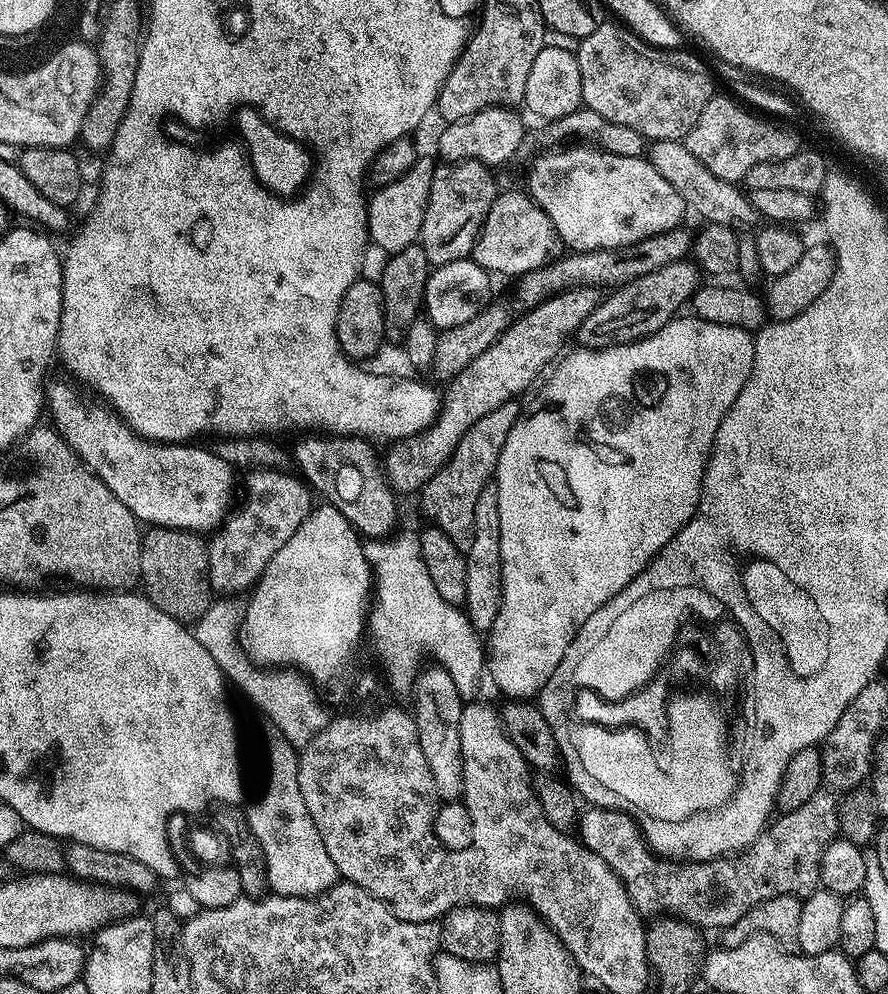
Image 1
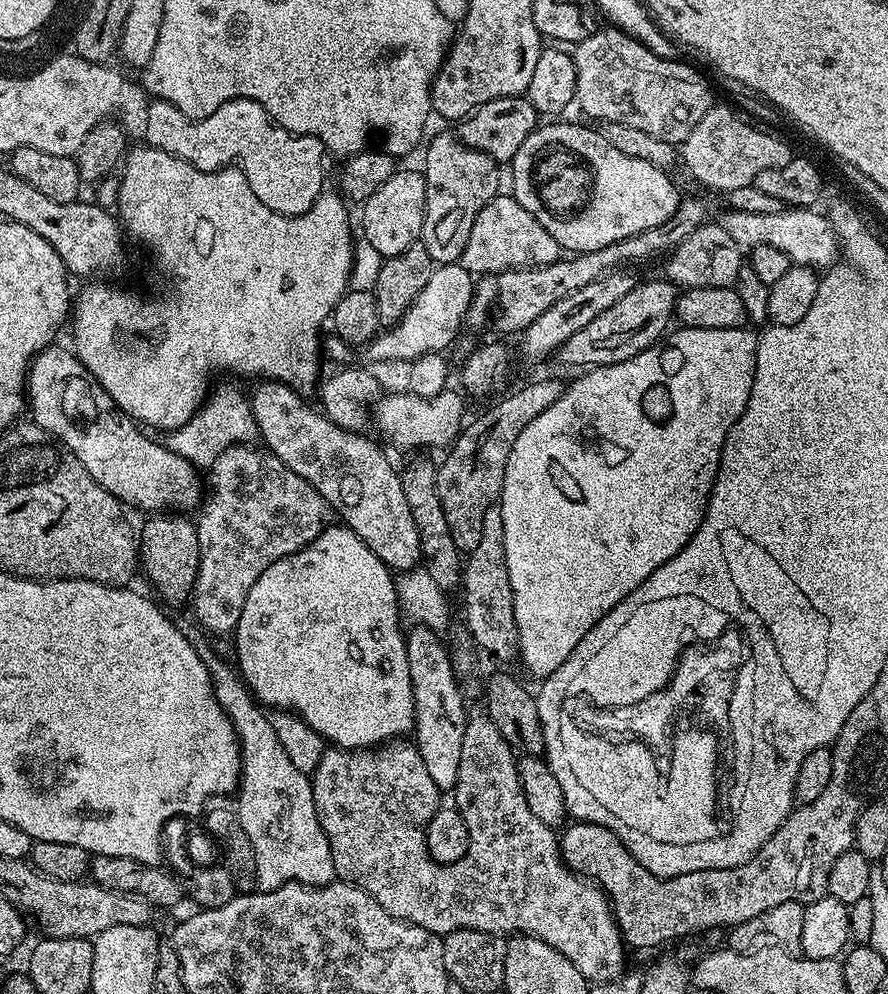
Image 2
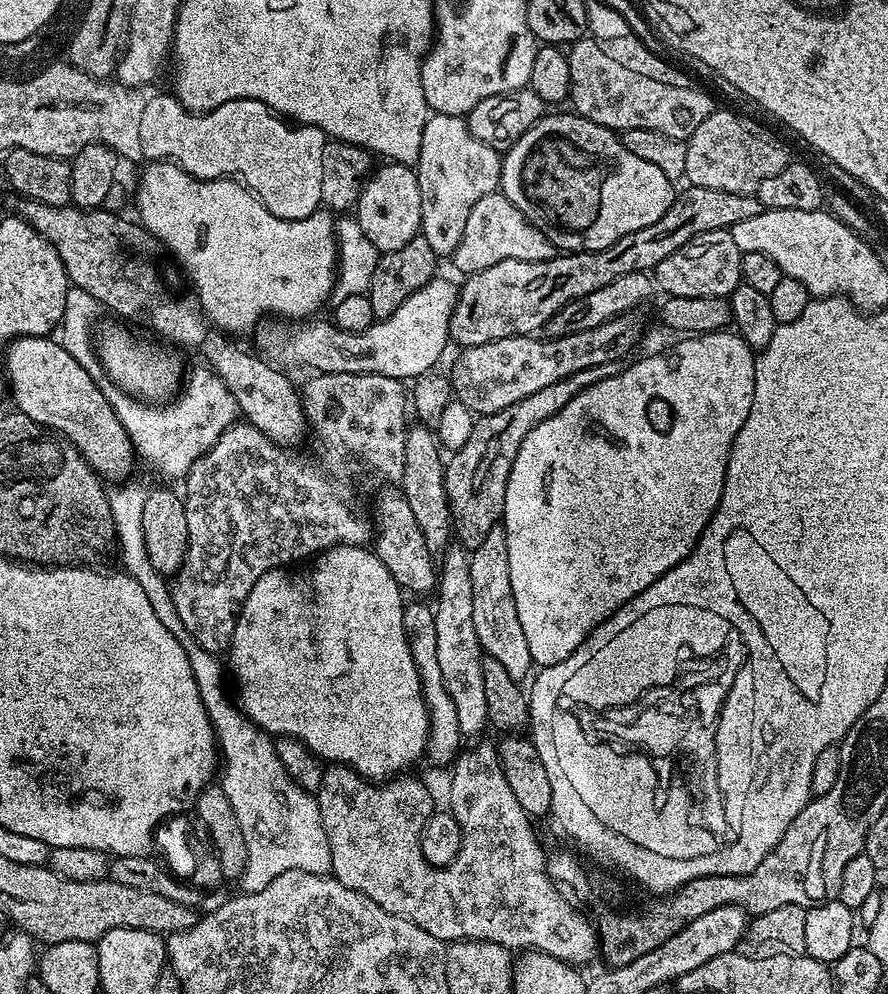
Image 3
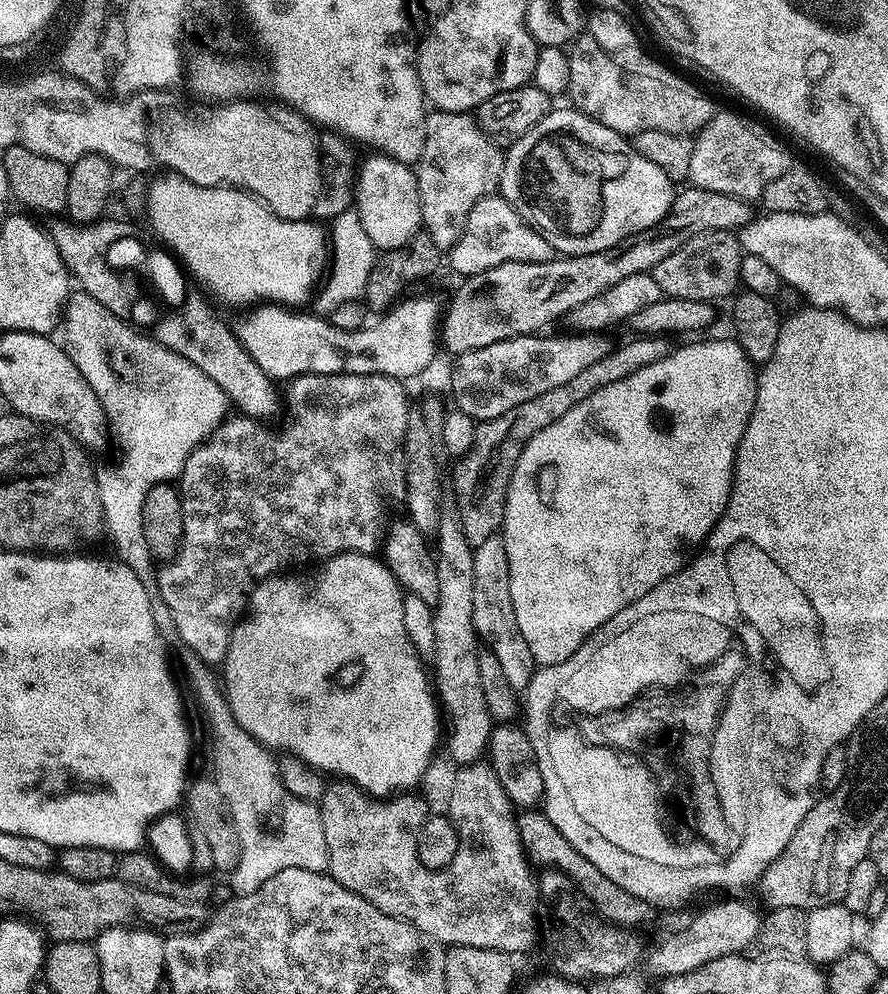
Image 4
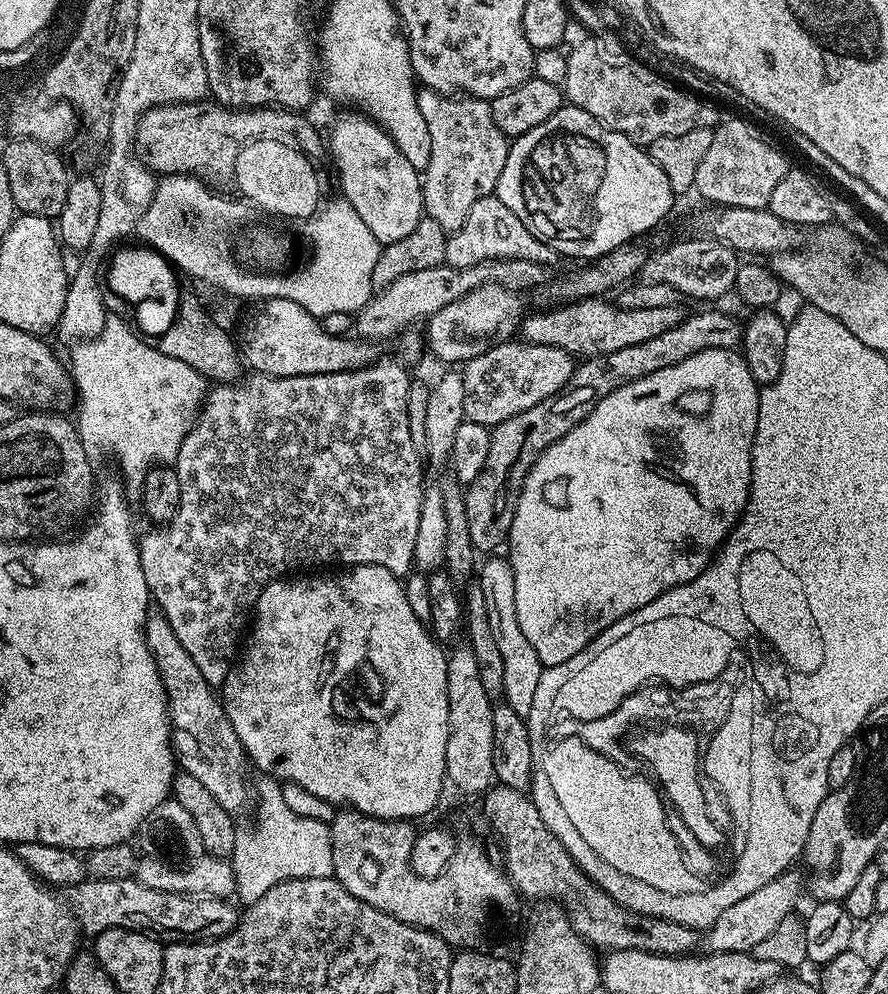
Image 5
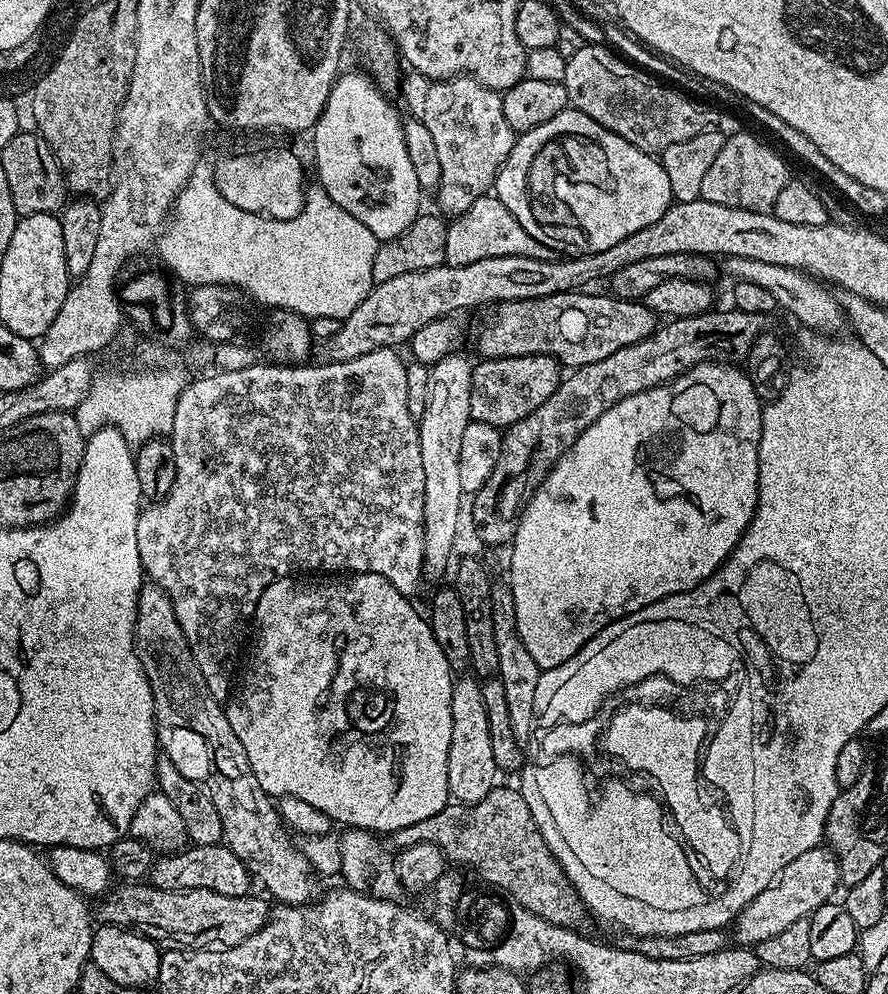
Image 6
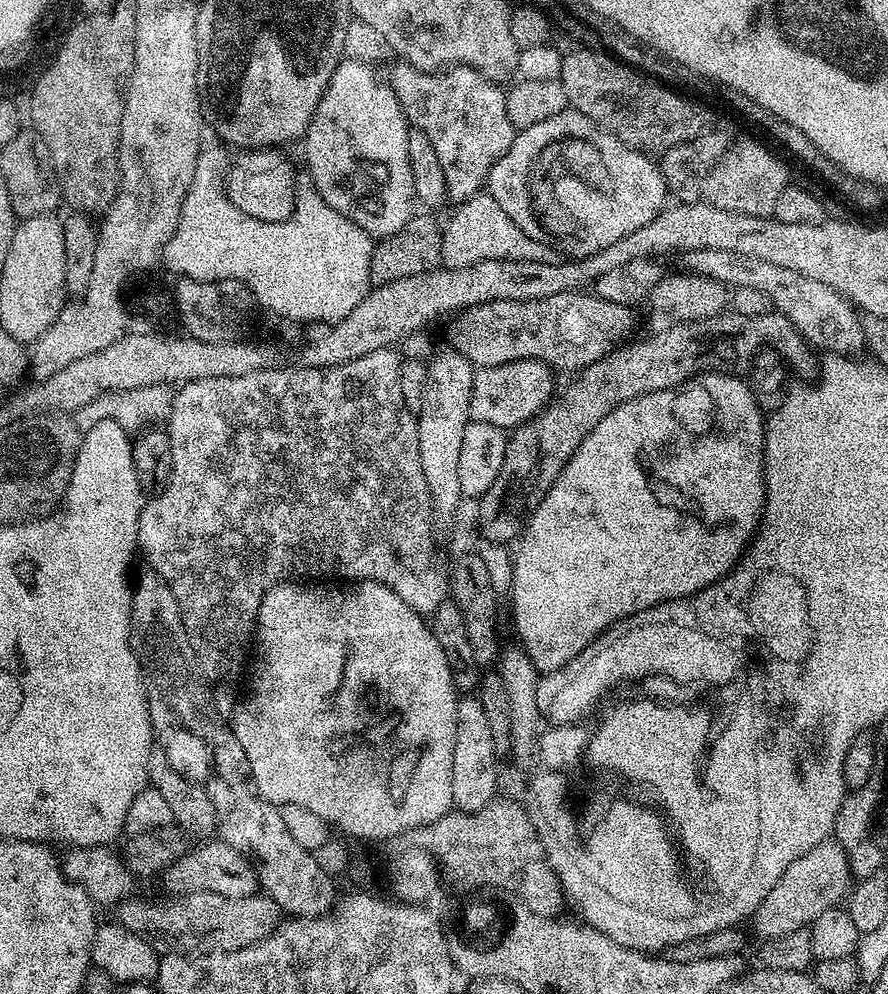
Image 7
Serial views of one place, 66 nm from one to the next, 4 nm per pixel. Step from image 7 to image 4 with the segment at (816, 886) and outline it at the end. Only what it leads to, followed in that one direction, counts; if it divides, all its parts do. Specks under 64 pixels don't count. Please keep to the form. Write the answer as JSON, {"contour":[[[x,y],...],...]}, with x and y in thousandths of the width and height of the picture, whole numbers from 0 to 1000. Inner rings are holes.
{"contour":[[[811,905],[807,909],[802,909],[786,919],[771,934],[766,934],[758,942],[750,943],[734,958],[734,972],[744,981],[758,982],[759,980],[770,980],[773,976],[786,976],[786,972],[795,972],[795,968],[804,968],[804,964],[818,964],[841,959],[850,951],[857,929],[858,922],[851,919],[849,910],[841,909],[838,905]]]}

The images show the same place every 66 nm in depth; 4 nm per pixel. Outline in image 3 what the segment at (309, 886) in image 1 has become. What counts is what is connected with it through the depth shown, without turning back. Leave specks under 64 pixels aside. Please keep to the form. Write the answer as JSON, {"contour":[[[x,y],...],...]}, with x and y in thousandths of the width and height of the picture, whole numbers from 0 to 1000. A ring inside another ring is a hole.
{"contour":[[[149,487],[137,488],[120,494],[135,563],[140,566],[136,568],[139,574],[151,581],[155,590],[160,590],[164,606],[169,606],[169,611],[178,618],[178,626],[182,626],[182,630],[187,630],[196,642],[206,646],[209,662],[214,662],[218,686],[223,686],[225,701],[245,741],[245,757],[250,762],[250,780],[245,789],[252,794],[259,811],[264,811],[268,831],[273,831],[273,843],[277,843],[277,875],[270,880],[269,892],[273,891],[275,897],[289,897],[304,891],[313,879],[322,879],[322,875],[370,880],[374,876],[372,847],[367,847],[367,835],[363,831],[355,800],[332,789],[327,779],[322,779],[322,771],[318,771],[311,758],[311,744],[296,732],[292,732],[270,712],[269,707],[262,706],[264,700],[249,661],[223,650],[221,644],[213,642],[209,630],[205,630],[205,624],[200,622],[200,614],[196,614],[190,585],[178,573],[173,573],[169,557],[164,557],[160,516],[163,513],[166,494]]]}

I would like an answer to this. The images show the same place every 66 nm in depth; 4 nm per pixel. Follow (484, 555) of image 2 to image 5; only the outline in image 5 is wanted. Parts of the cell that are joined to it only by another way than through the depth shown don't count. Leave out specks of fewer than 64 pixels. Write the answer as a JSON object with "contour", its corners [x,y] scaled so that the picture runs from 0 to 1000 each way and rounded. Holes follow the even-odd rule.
{"contour":[[[563,557],[551,558],[546,563],[550,564],[546,567],[544,564],[538,571],[538,590],[547,602],[547,619],[552,621],[552,634],[556,638],[561,654],[565,657],[565,704],[574,710],[574,714],[579,714],[579,718],[595,722],[600,719],[601,698],[606,694],[606,682],[610,682],[614,671],[606,658],[601,658],[601,650],[592,646],[588,630],[583,630],[583,614],[579,606],[579,573],[575,565]]]}

